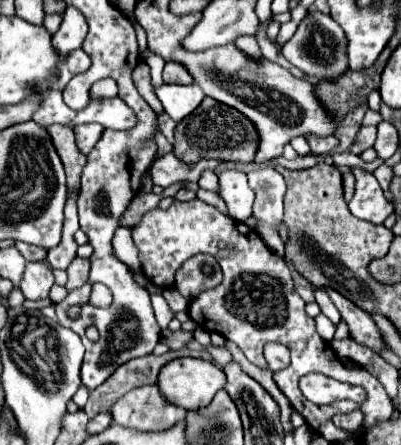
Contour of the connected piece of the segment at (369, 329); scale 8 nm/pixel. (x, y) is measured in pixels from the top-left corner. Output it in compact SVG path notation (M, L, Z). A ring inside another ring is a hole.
M327 288L325 292L329 294L329 298L333 300L333 304L341 312L341 318L349 324L349 332L351 332L351 338L355 342L369 346L375 352L379 352L379 350L385 348L385 344L381 340L381 334L379 334L379 330L375 326L375 322L371 320L371 316L365 310L357 308L351 300L347 300L345 296L341 296L339 292L335 292L331 288Z

